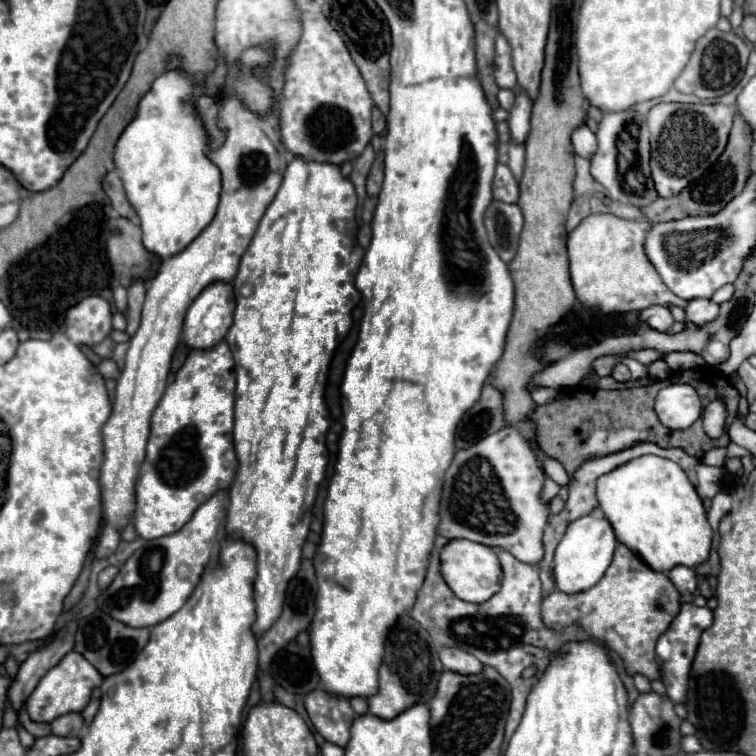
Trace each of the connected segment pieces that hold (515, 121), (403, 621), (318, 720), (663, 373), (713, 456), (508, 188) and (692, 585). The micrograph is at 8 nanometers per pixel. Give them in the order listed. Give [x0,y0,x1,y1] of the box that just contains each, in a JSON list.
[[507,89,533,143],[369,615,443,719],[305,689,351,749],[649,359,669,379],[703,447,727,467],[493,165,519,203],[669,565,697,595]]

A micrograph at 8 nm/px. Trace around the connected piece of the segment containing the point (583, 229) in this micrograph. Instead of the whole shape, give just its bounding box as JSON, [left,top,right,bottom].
[567,215,687,315]

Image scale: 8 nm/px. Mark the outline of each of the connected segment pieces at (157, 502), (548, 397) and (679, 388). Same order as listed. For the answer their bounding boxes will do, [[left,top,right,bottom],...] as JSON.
[[133,341,237,539],[533,387,557,405],[655,383,701,429]]

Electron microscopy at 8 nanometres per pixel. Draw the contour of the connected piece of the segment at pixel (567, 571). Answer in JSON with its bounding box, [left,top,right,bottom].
[553,511,617,593]

